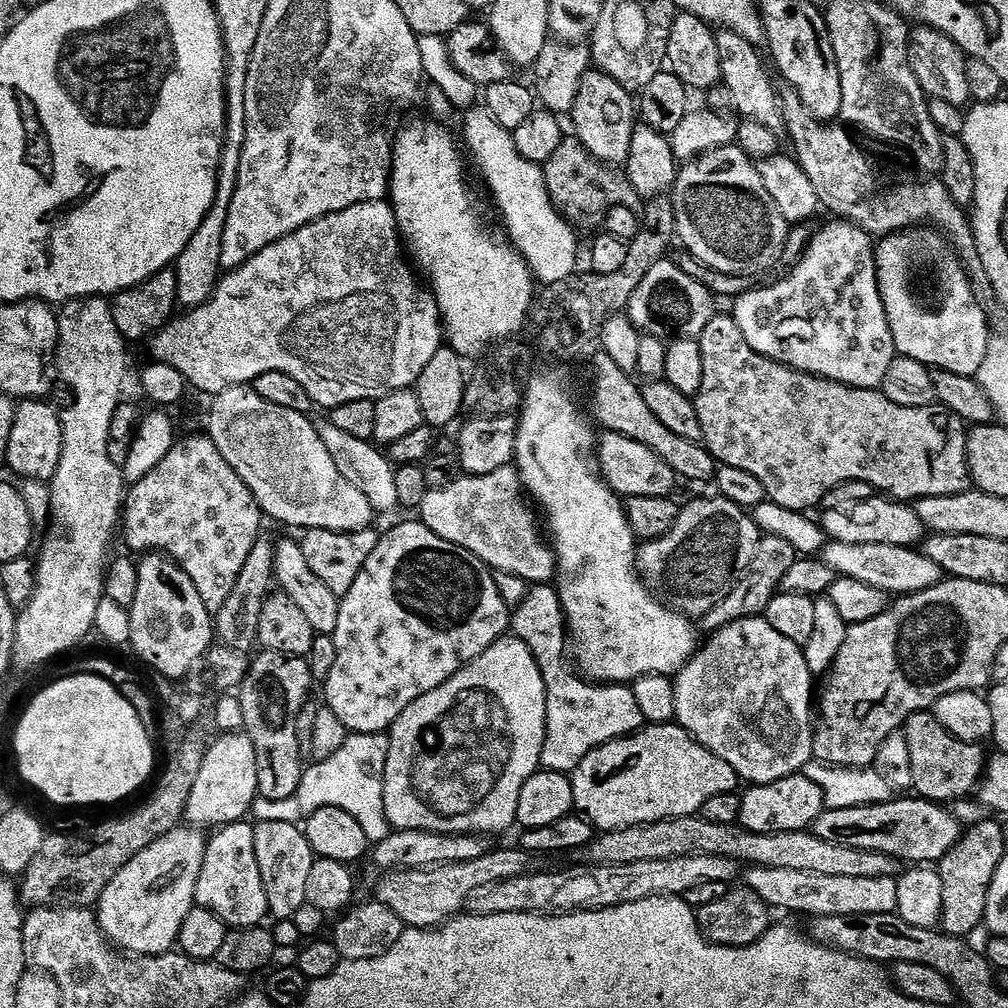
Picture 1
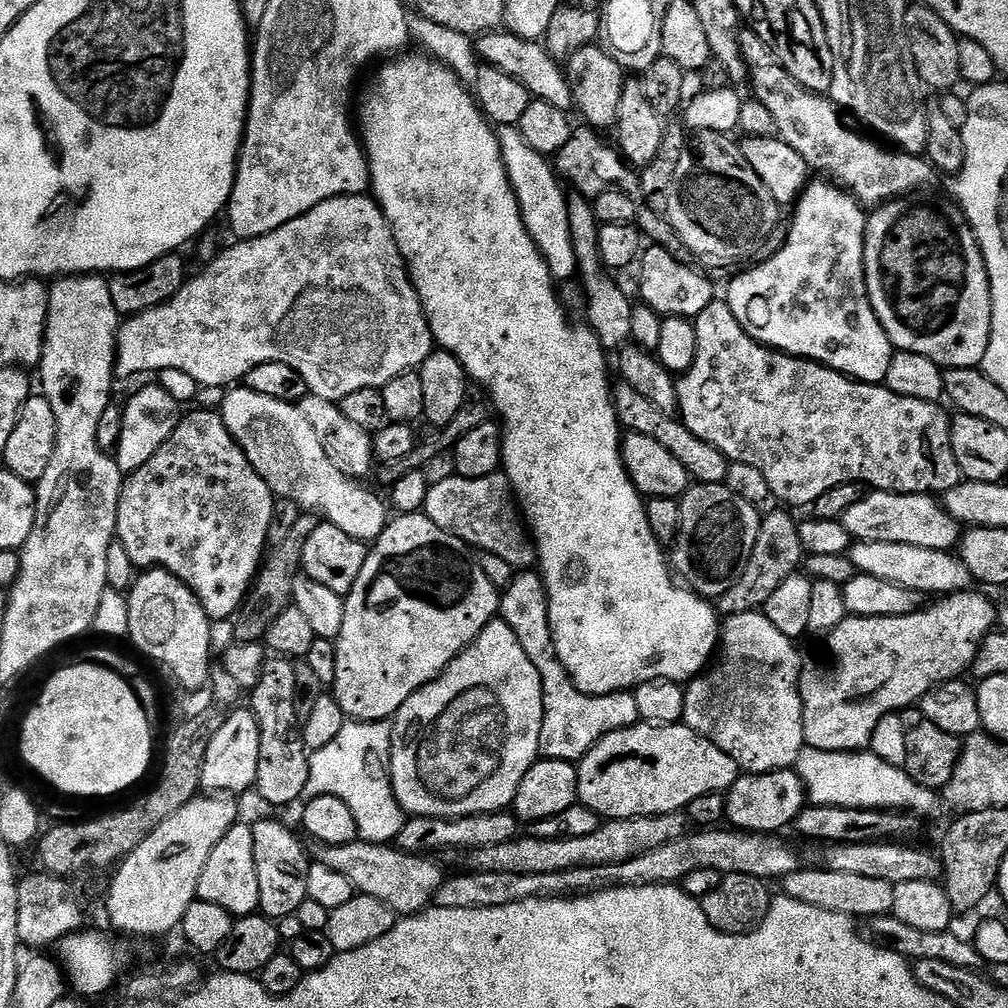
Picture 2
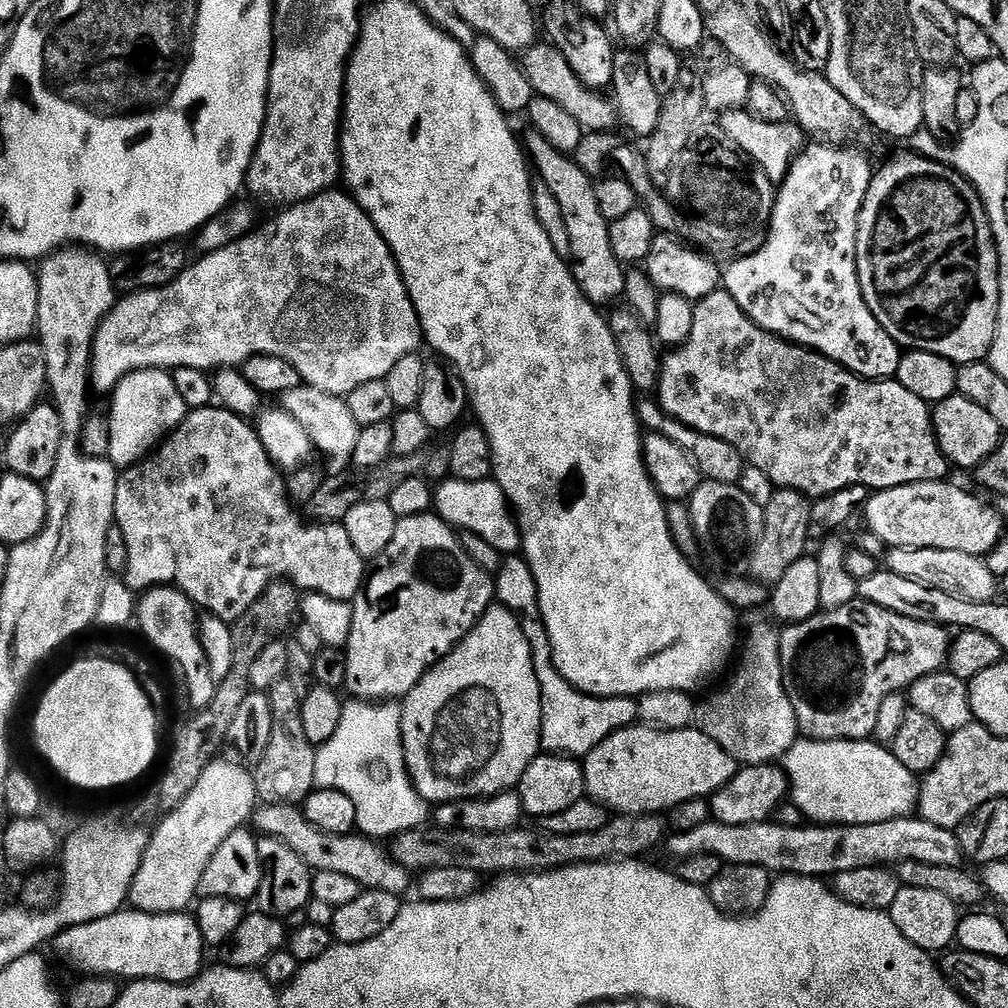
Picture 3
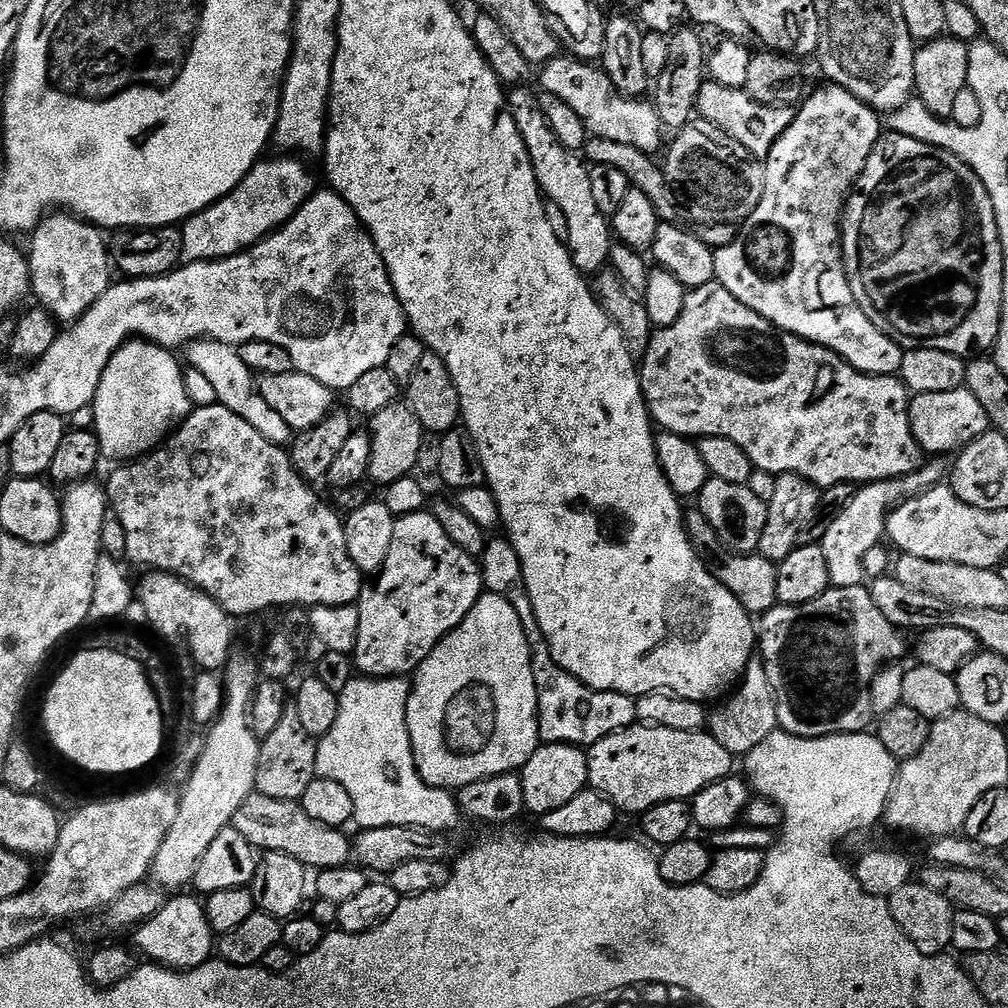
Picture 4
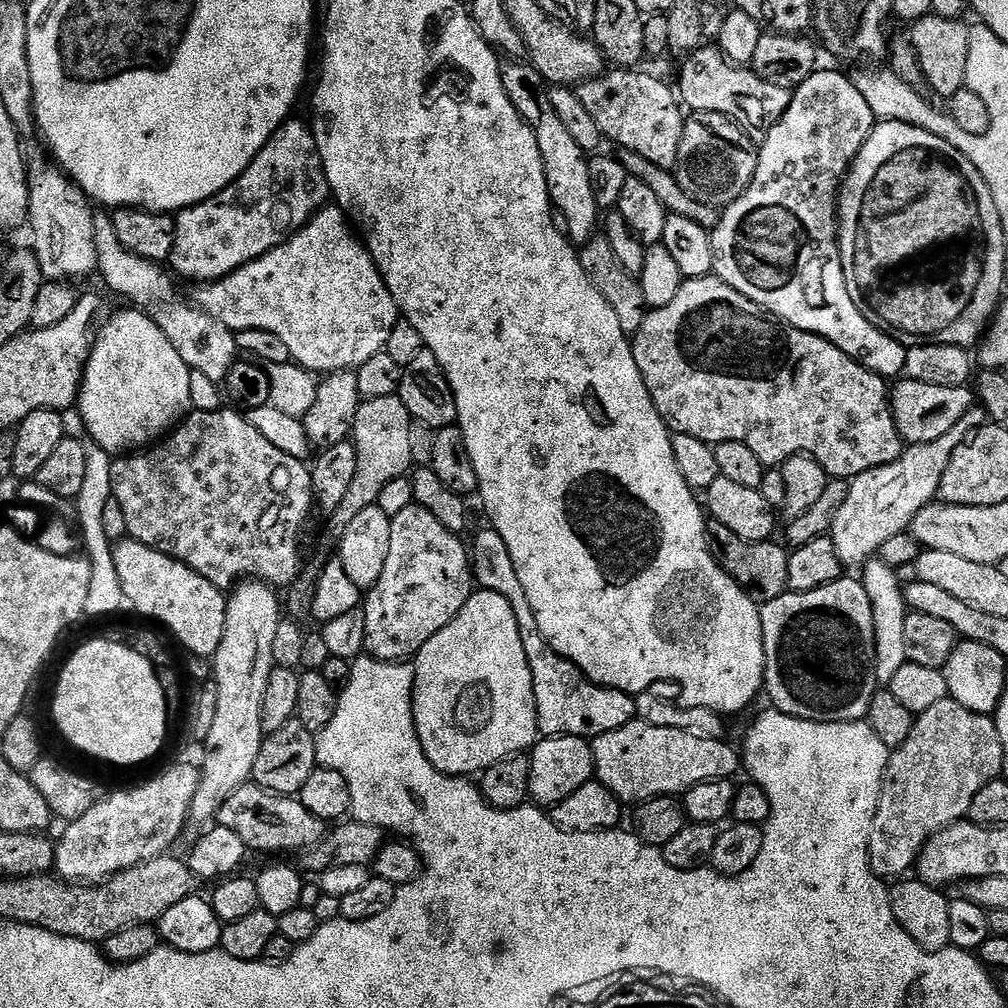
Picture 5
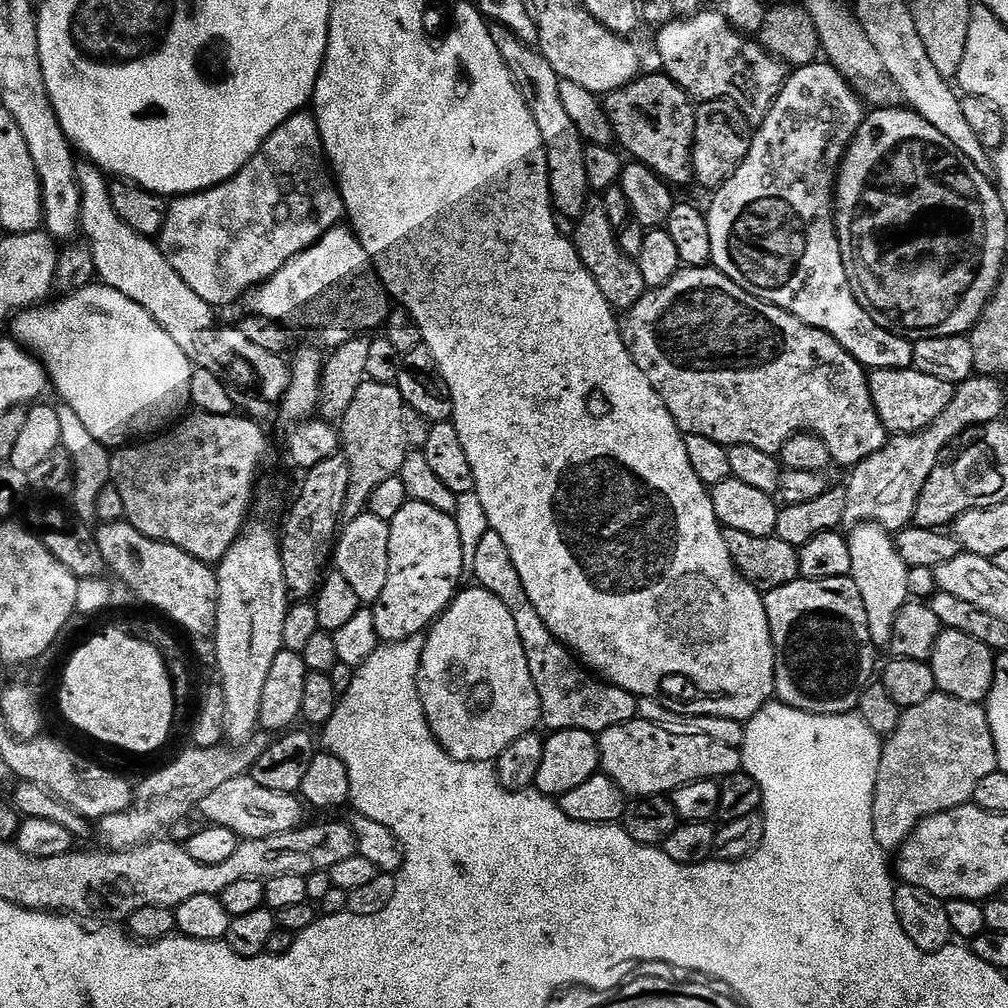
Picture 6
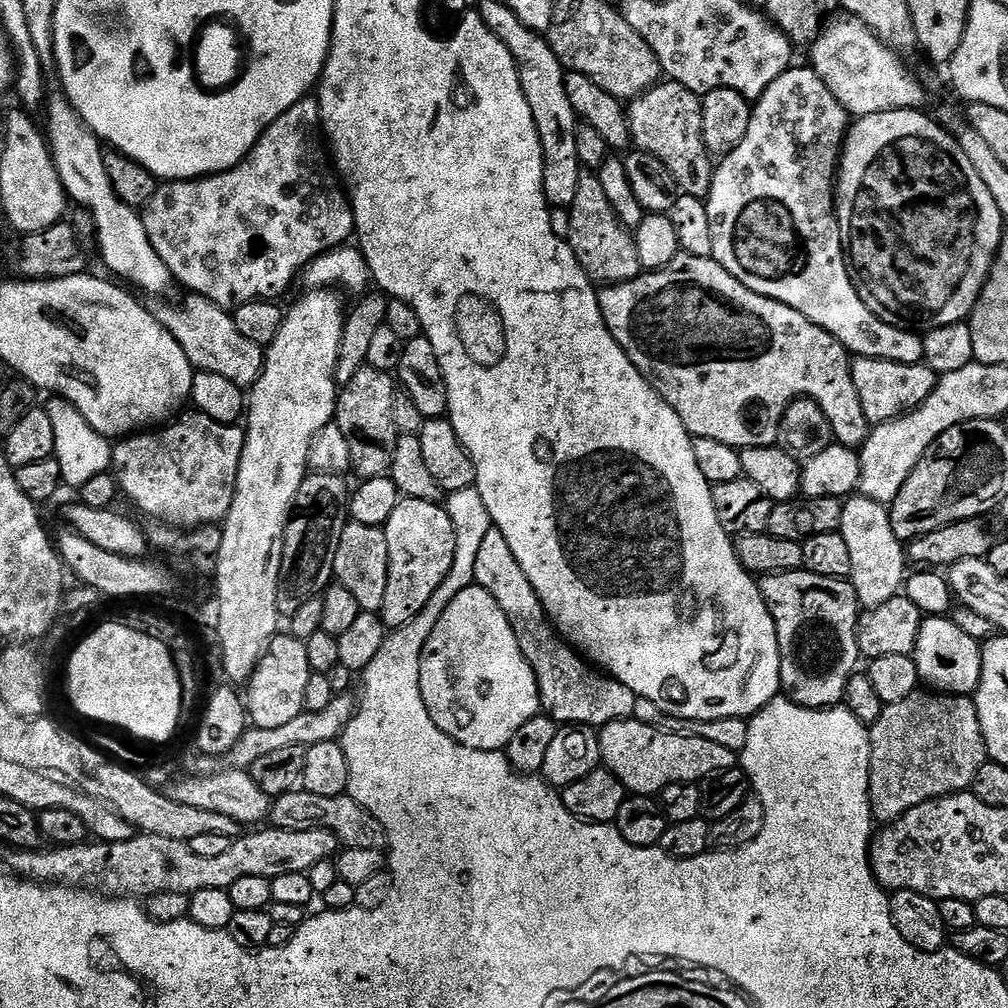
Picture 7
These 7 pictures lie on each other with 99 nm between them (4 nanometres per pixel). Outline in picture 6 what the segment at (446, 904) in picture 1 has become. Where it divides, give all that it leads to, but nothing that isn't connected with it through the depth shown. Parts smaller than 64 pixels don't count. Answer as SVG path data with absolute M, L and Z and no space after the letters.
M250 774L230 778L230 782L218 786L218 790L210 790L210 794L202 798L198 812L199 815L205 816L208 824L234 830L234 834L241 840L270 838L270 834L286 834L301 827L306 820L305 805L293 793L266 790L266 786L258 786L258 782L254 782Z

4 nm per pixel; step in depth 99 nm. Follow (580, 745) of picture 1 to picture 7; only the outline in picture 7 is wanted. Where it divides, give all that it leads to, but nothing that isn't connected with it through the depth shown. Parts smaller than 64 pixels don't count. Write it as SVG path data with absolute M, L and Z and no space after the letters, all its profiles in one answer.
M495 526L490 534L486 534L478 550L474 574L476 584L485 588L490 598L502 606L502 614L506 614L506 622L510 622L510 630L514 630L514 638L518 638L518 646L522 646L522 654L526 662L530 662L530 670L534 670L541 709L551 720L560 726L588 724L599 730L610 722L633 719L634 702L638 697L632 693L630 686L622 686L622 682L593 667L553 628L534 586L530 586L530 578L526 578L526 570L518 566L514 550L506 546L506 538L502 538Z

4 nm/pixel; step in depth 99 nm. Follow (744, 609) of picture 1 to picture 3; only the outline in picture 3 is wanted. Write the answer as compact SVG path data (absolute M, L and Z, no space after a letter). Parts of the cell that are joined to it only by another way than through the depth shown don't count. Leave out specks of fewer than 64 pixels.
M777 488L774 498L770 498L764 510L764 525L758 542L752 548L752 554L746 565L751 579L756 583L771 586L778 582L778 578L784 577L786 570L798 562L809 551L810 537L810 510L812 500L789 488Z

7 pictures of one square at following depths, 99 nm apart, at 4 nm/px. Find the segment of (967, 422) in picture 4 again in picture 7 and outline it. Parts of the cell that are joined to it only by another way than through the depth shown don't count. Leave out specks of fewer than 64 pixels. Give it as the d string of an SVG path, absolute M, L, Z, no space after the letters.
M856 356L852 360L852 377L862 402L862 414L866 414L869 425L875 426L897 420L899 416L912 412L922 402L926 402L934 390L938 374L923 362L903 364L882 358Z

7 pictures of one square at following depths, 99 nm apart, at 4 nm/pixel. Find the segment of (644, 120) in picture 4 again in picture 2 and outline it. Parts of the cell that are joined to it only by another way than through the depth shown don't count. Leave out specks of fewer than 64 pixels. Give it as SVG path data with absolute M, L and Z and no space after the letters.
M507 30L486 32L475 41L475 53L487 67L502 70L502 74L510 74L535 99L550 102L550 106L558 106L558 110L571 113L574 105L572 102L572 88L568 85L565 69L559 61L553 59L543 43L535 40L523 40Z

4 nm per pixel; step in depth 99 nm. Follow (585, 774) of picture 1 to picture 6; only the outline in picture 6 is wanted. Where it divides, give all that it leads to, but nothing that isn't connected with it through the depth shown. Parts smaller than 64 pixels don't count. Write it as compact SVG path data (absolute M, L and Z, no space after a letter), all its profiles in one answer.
M639 718L610 726L610 730L599 733L600 767L603 775L609 776L629 797L663 796L671 794L678 786L686 786L699 780L716 780L741 771L740 749L722 746L710 738L698 738L694 734L670 734L662 726L654 726Z

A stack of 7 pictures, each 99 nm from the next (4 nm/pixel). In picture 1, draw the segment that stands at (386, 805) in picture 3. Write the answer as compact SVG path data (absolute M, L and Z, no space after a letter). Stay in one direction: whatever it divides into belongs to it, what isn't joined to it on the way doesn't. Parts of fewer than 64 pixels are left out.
M383 732L349 734L346 742L330 758L309 763L300 776L295 797L290 799L262 799L252 803L251 817L257 822L290 822L297 825L311 812L334 806L346 810L362 826L366 838L373 845L389 834L390 825L384 806L384 771L388 757L388 736Z

